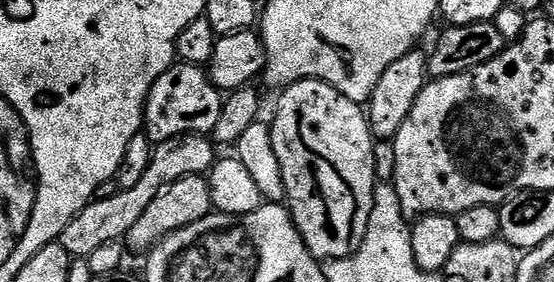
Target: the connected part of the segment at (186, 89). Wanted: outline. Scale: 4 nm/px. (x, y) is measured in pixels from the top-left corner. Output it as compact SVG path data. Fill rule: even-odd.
M176 62L151 87L147 102L143 104L142 134L152 144L164 143L178 135L214 132L223 112L225 99L207 77L202 66Z

